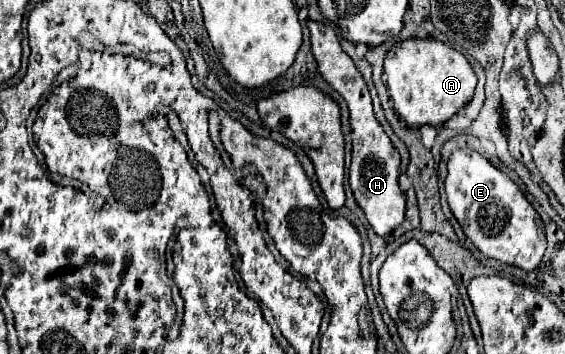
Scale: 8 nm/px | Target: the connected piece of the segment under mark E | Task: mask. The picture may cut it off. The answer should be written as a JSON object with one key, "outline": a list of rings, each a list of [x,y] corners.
{"outline":[[[462,148],[448,160],[444,190],[454,218],[482,256],[516,266],[524,272],[538,268],[546,252],[544,222],[504,172],[496,170],[482,154]]]}

